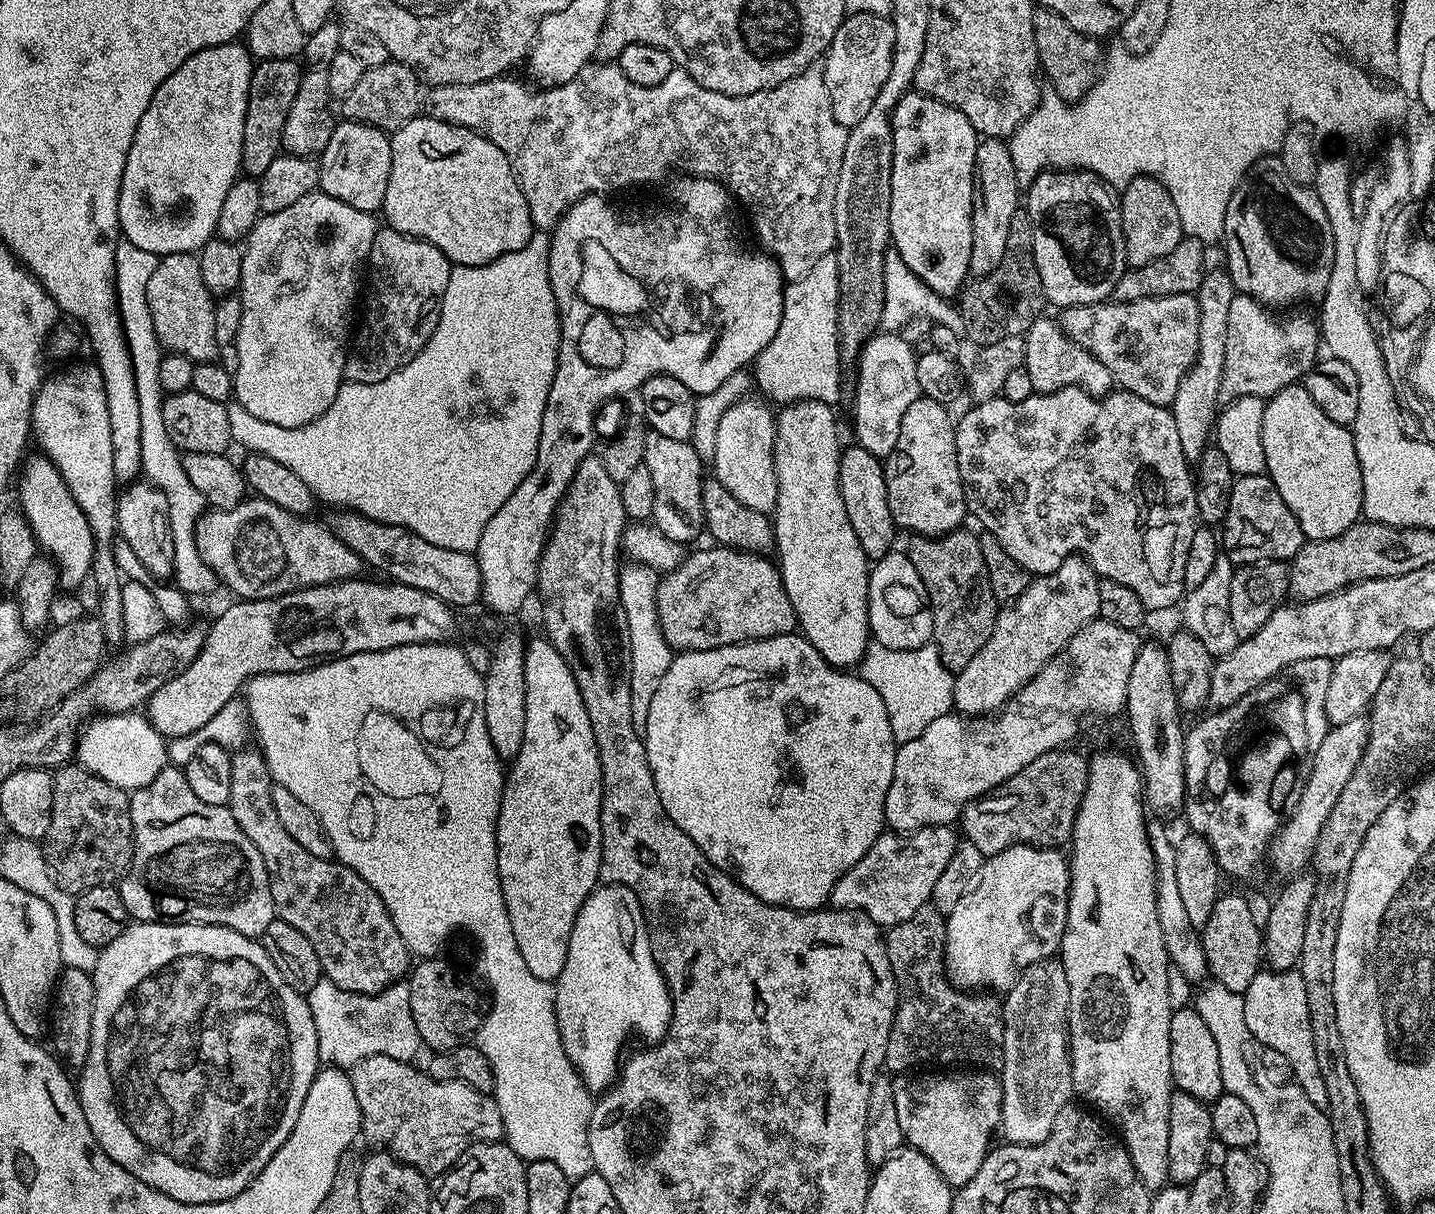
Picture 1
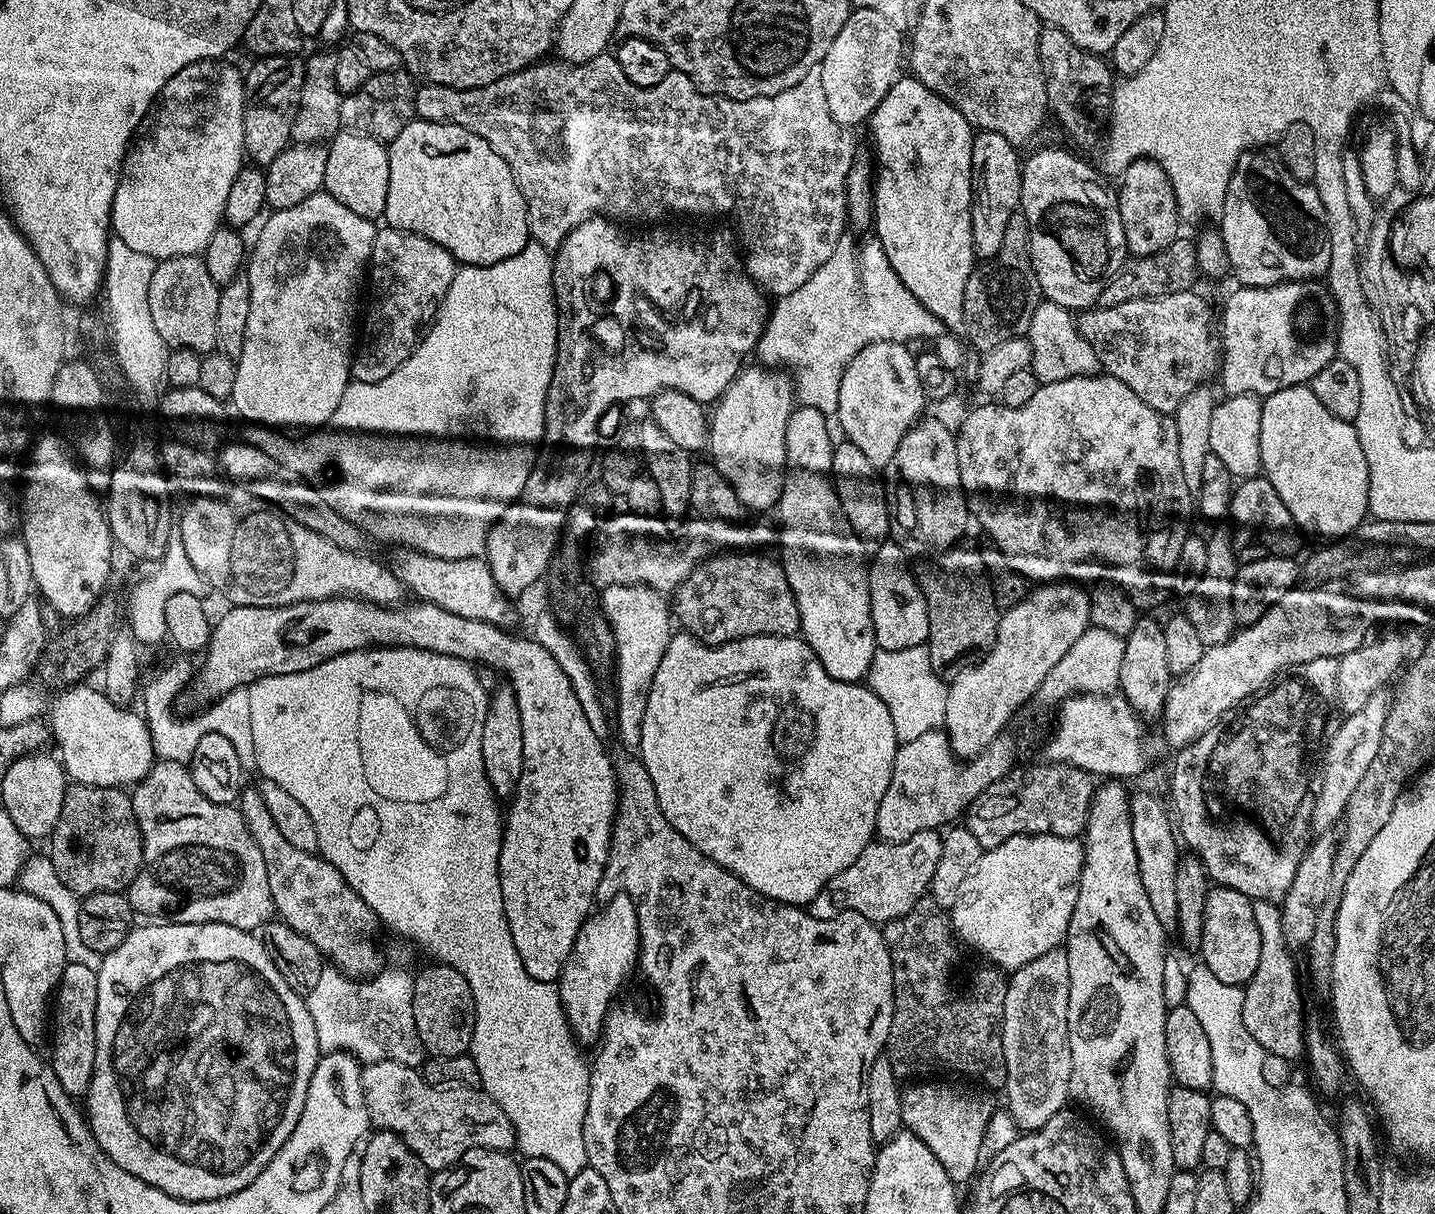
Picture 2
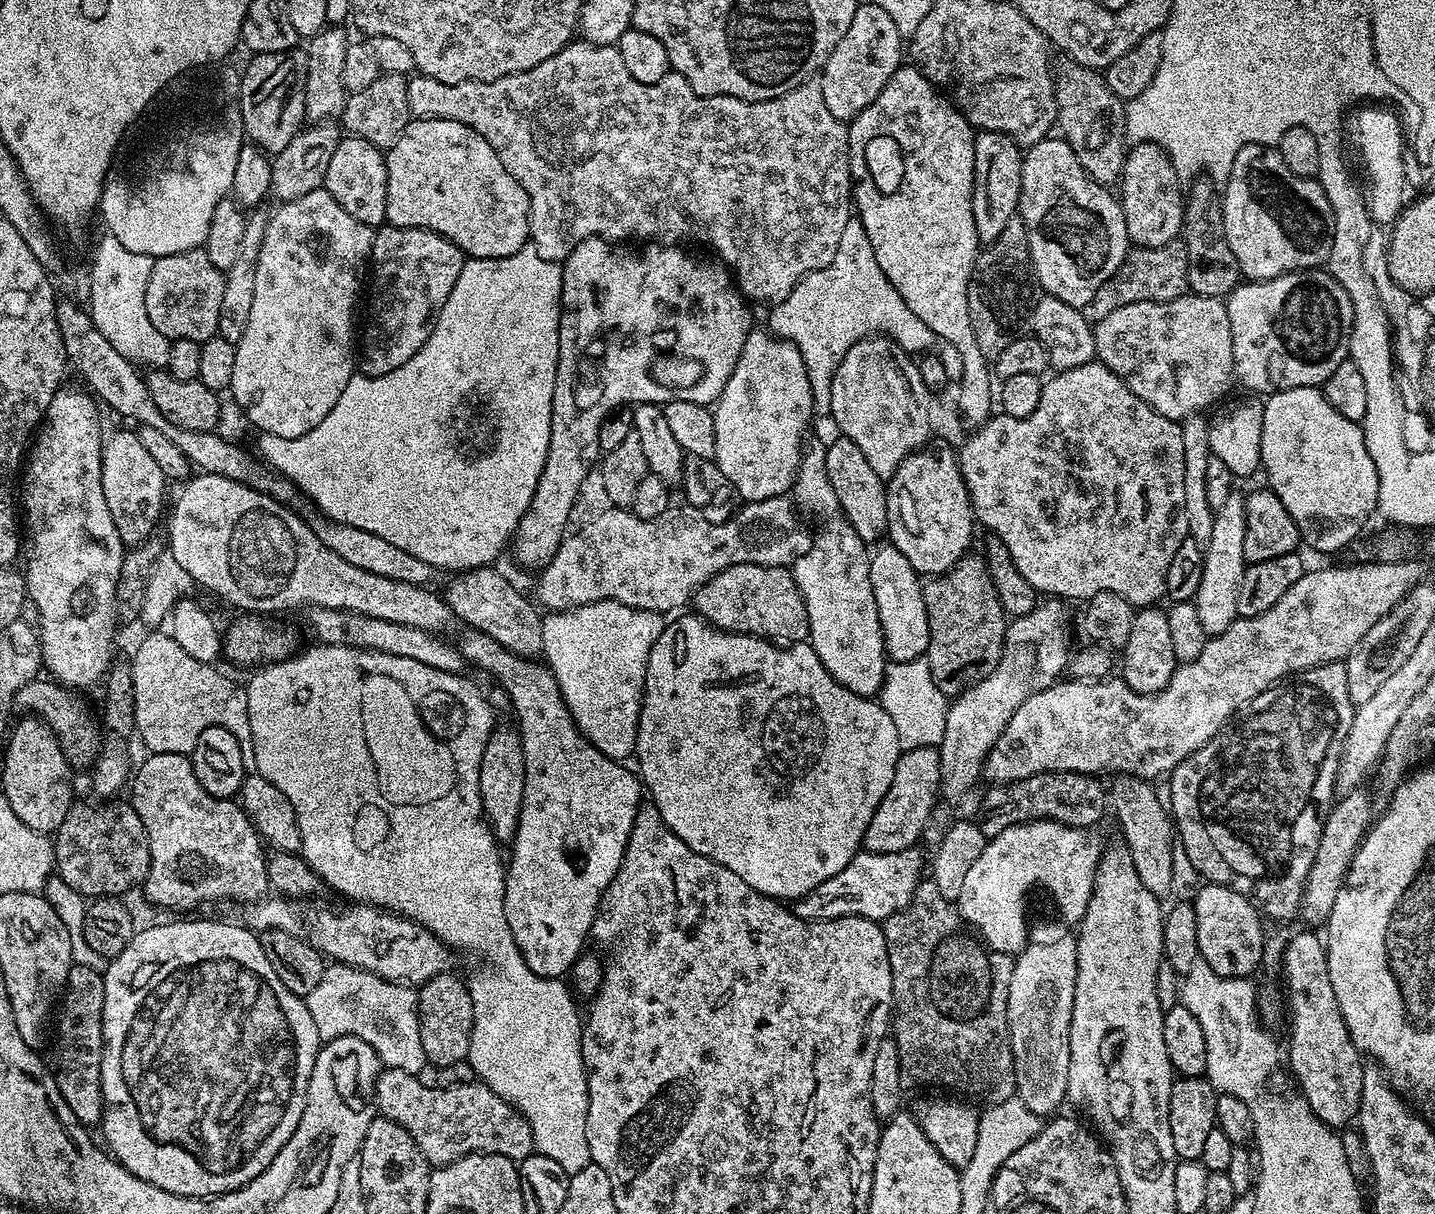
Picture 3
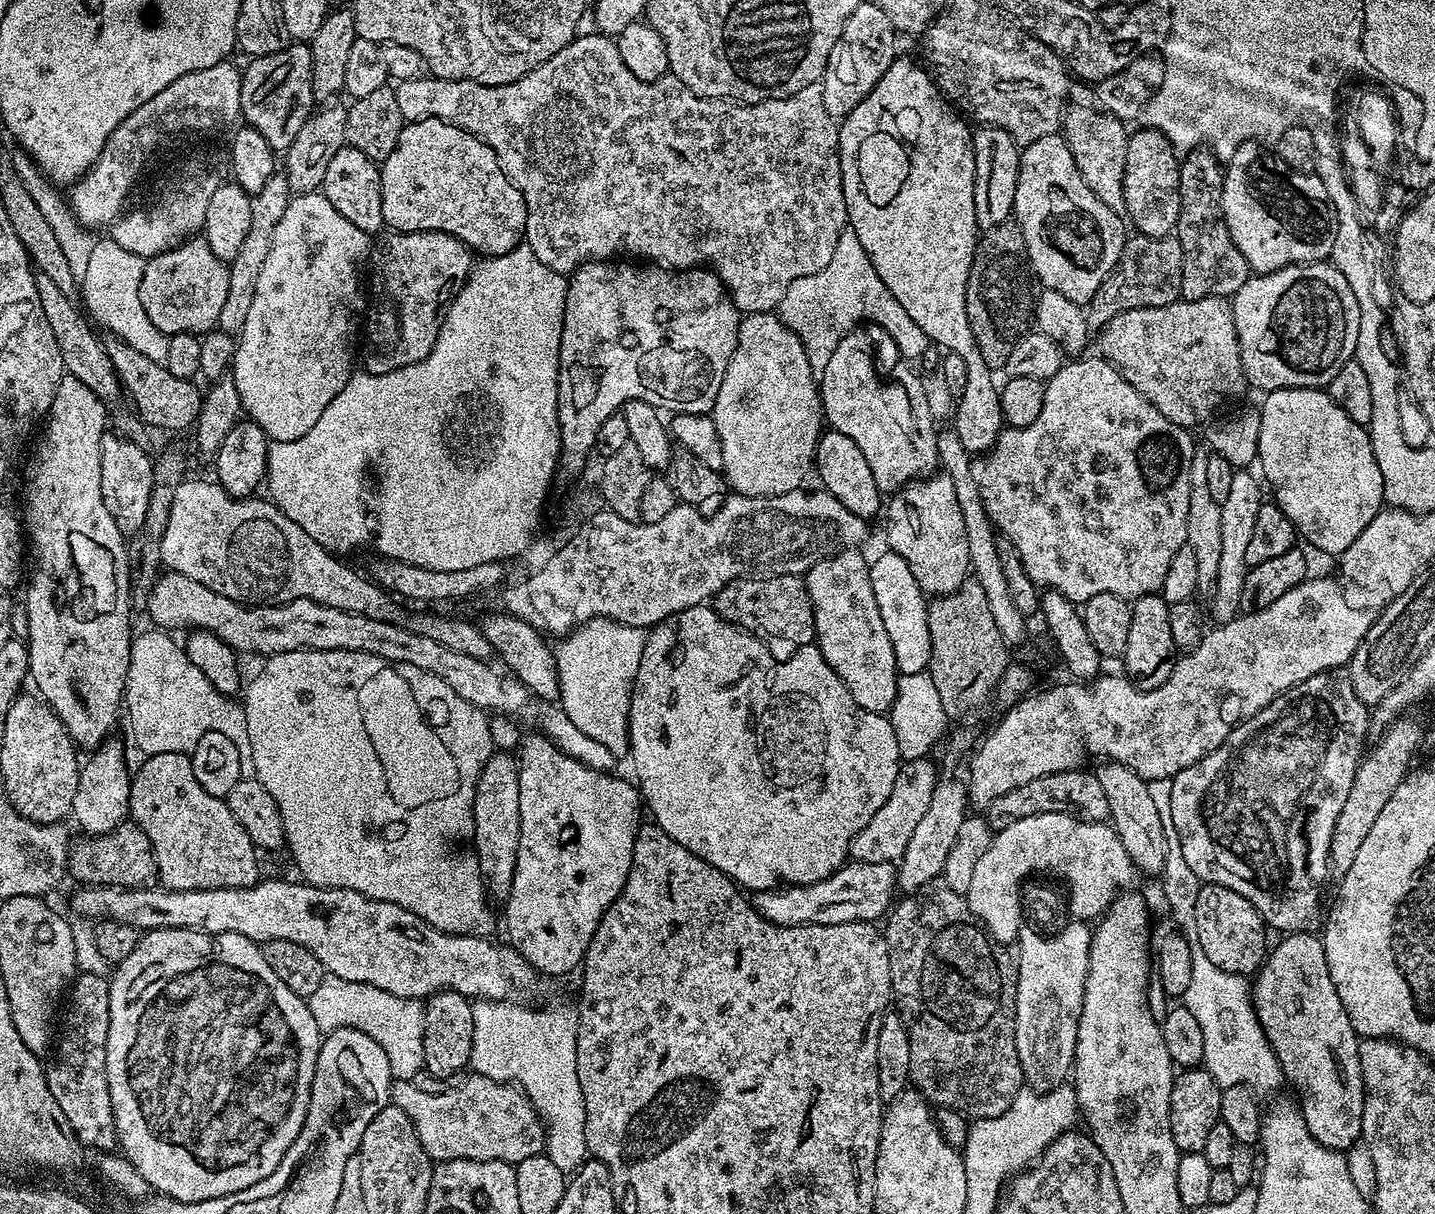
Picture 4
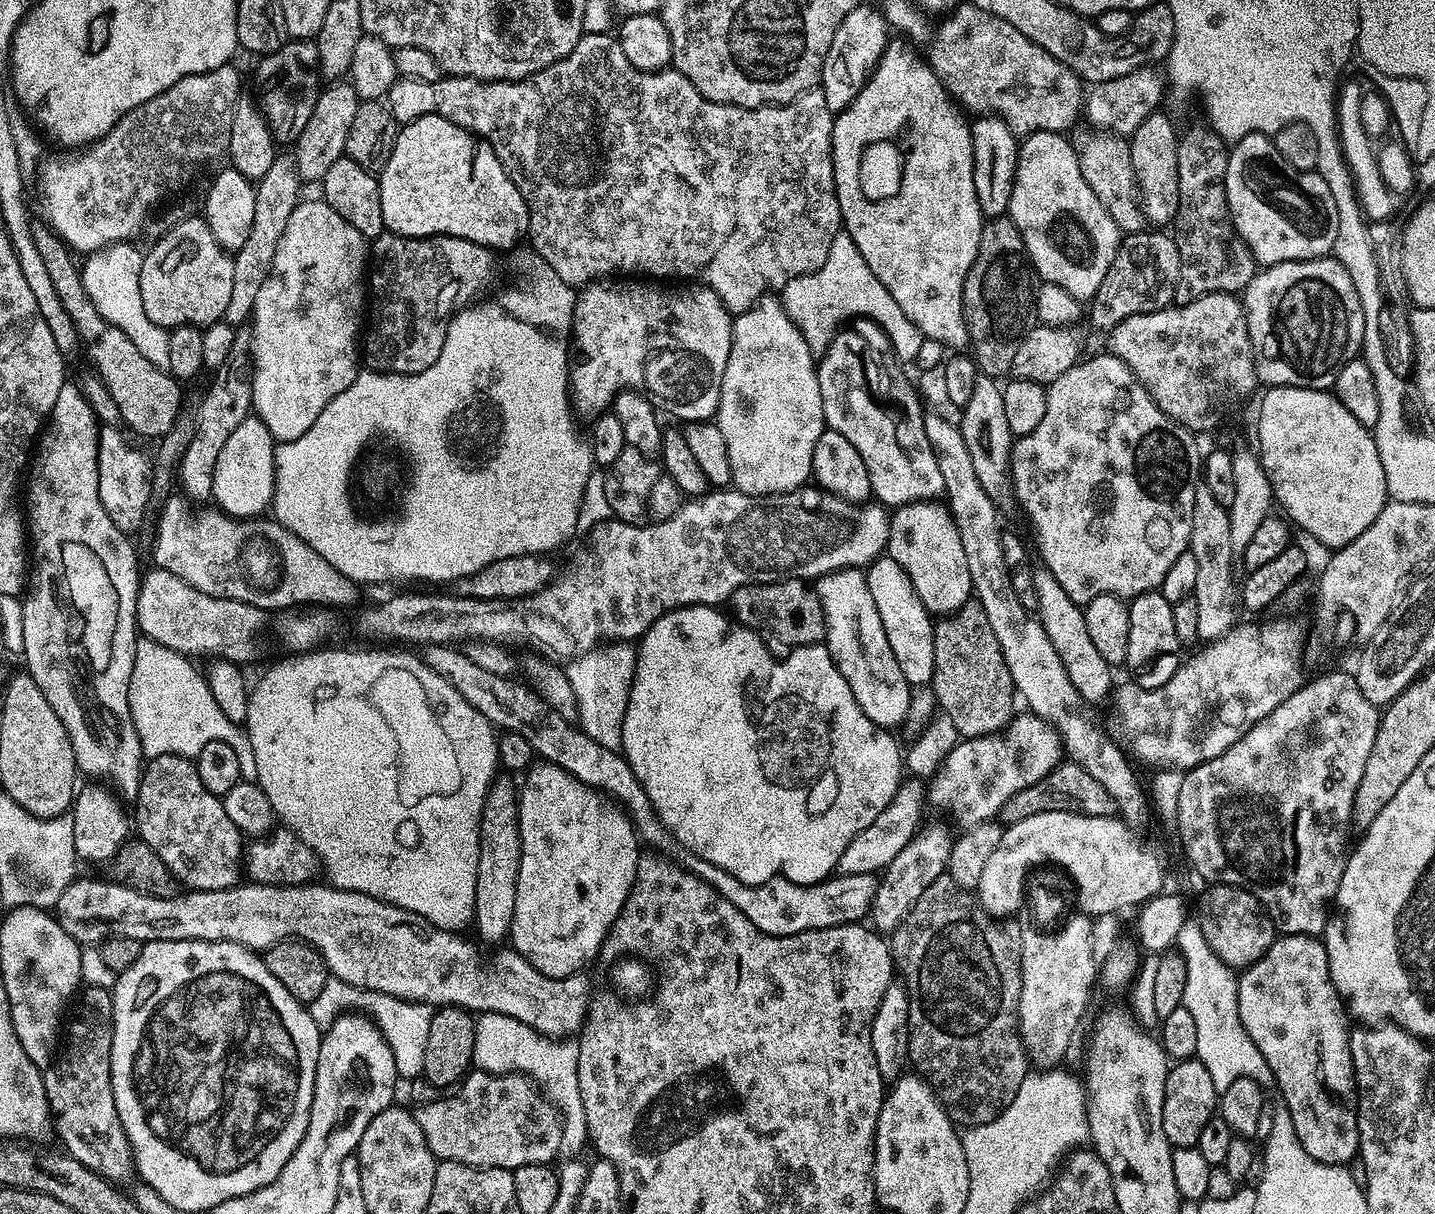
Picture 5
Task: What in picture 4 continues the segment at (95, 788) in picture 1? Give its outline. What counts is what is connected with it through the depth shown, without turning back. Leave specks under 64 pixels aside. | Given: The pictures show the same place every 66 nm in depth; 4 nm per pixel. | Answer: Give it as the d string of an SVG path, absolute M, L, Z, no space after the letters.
M125 822L116 831L104 836L87 834L73 839L68 846L69 877L73 876L80 886L107 886L110 888L142 888L157 879L156 859L152 853L150 838L134 822Z

